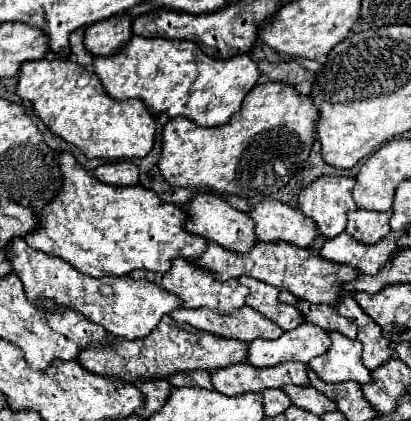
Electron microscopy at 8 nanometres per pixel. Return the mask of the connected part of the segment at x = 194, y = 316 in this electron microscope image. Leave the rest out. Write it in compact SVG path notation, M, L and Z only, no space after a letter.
M243 306L231 316L217 314L211 310L191 310L191 308L179 308L171 312L171 318L177 322L185 322L197 330L205 330L209 334L221 336L221 338L235 338L243 342L253 342L257 338L279 338L283 330L279 330L279 324L271 322L257 310Z

